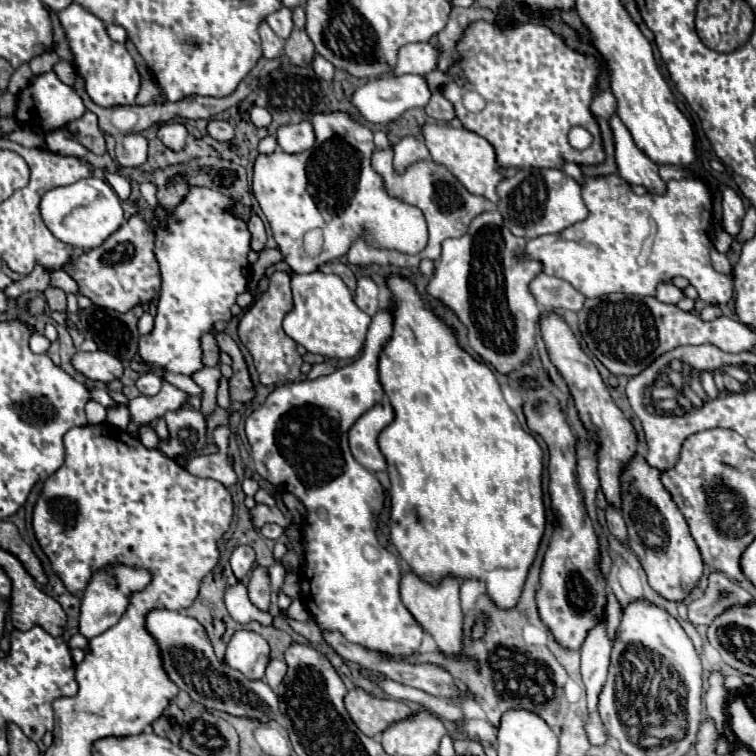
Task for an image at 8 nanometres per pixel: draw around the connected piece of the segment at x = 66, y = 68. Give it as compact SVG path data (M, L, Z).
M62 61L58 65L54 65L53 71L56 73L57 77L67 85L74 86L76 79L75 68L68 63L68 61Z

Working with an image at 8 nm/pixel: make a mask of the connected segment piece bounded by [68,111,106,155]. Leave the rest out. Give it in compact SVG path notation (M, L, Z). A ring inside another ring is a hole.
M86 111L80 119L68 123L68 129L76 135L76 141L82 143L88 151L92 151L96 155L104 155L106 153L104 133L98 127L98 117L92 111Z

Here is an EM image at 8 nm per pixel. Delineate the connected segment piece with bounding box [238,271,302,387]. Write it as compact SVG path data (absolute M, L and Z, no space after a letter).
M276 271L270 277L270 287L262 295L258 295L256 301L244 311L240 325L238 325L238 337L250 351L260 383L266 387L296 381L300 377L302 357L296 351L296 343L282 329L282 319L290 311L290 307L292 307L290 275L284 271Z

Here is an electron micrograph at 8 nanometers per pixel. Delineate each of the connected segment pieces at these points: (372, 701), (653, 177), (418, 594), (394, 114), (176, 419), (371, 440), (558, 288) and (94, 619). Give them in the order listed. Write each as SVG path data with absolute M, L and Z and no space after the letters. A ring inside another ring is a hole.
M362 687L350 689L344 697L344 705L356 727L368 737L378 737L388 725L410 715L406 703L394 699L378 699L366 693ZM370 727L372 727L372 735L370 735Z
M616 113L608 119L612 135L614 135L614 147L616 147L616 165L618 175L624 177L630 185L644 185L650 189L650 193L664 193L666 183L658 175L658 165L646 155L636 149L636 143L632 141L632 135L628 133L626 125L616 117Z
M412 571L402 573L402 579L400 579L400 595L404 605L424 627L424 631L428 631L434 637L436 645L450 655L456 655L462 647L462 609L460 609L458 589L460 589L460 579L452 575L440 579L438 585L424 581Z
M400 75L392 81L368 81L352 95L352 103L358 107L360 115L366 121L390 123L412 107L424 107L428 103L428 99L432 97L432 93L434 91L428 87L428 81L424 75Z
M182 407L176 411L168 411L164 419L170 429L170 439L158 445L164 455L174 457L186 451L200 451L206 445L206 419L200 411Z
M384 397L378 405L366 411L350 429L350 449L354 459L370 471L384 471L386 459L378 449L378 433L394 419L390 401Z
M540 273L532 283L530 291L542 309L570 309L580 311L586 297L566 281Z
M112 565L104 571L98 571L84 595L82 595L82 613L80 613L80 635L84 635L86 639L94 639L100 633L104 633L108 627L112 627L114 623L118 623L118 619L122 617L122 613L128 607L128 599L134 591L144 589L150 583L150 573L146 569L134 569L134 567L124 567L124 565Z

